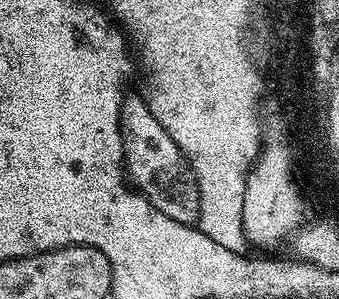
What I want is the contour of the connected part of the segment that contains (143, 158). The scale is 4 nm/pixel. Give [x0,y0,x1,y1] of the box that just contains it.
[119,94,199,224]

